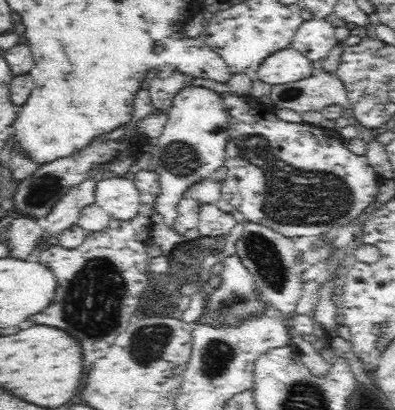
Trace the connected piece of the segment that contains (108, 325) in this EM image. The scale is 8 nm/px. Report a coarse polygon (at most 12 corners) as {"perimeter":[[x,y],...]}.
{"perimeter":[[155,171],[132,182],[140,206],[79,247],[32,256],[53,274],[27,320],[77,339],[93,363],[147,288]]}

